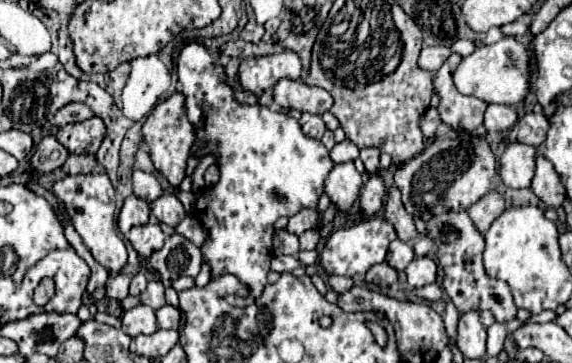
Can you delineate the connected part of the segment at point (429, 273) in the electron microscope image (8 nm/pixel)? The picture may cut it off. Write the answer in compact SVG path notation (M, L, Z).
M415 257L409 267L405 269L407 273L407 283L413 287L413 289L421 289L429 283L435 283L435 277L437 277L437 265L431 257Z

